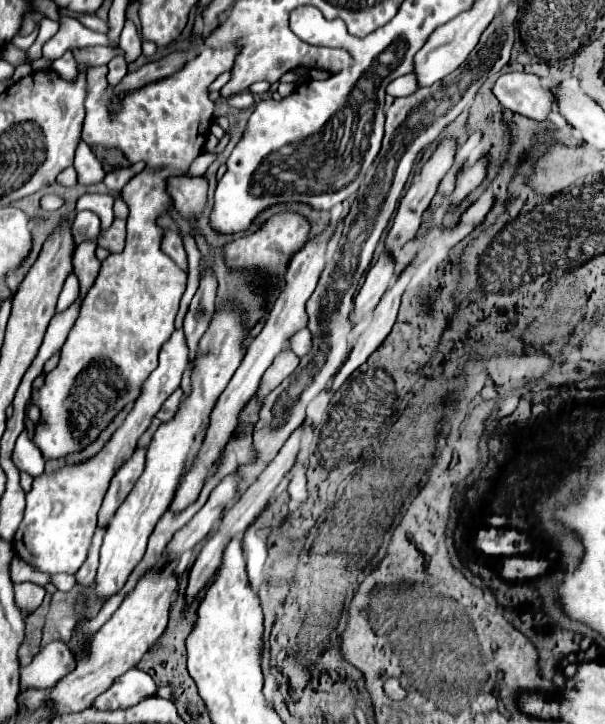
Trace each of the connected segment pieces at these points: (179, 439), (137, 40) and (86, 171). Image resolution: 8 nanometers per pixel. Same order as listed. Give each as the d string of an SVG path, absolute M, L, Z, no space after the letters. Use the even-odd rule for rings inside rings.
M227 309L223 313L215 313L209 331L199 341L191 395L183 397L177 415L171 421L163 423L153 435L153 441L147 449L147 467L143 475L139 477L139 481L135 483L133 491L129 493L127 501L117 509L115 517L111 519L105 531L103 545L101 545L101 561L99 561L99 569L95 577L95 597L99 597L103 603L107 603L113 595L117 595L125 587L133 569L141 563L147 549L147 539L153 527L157 525L159 517L167 511L173 499L173 493L177 489L177 481L183 471L187 453L193 445L193 439L197 431L201 429L203 419L207 417L213 403L223 393L223 389L227 387L229 379L233 377L235 369L239 367L243 359L243 353L241 353L243 339L245 339L245 331L235 313Z
M127 17L125 19L125 27L121 31L121 43L119 43L125 51L125 61L135 61L141 55L141 37L137 33L135 23Z
M81 141L75 152L75 171L79 185L97 185L105 179L105 171L93 151Z

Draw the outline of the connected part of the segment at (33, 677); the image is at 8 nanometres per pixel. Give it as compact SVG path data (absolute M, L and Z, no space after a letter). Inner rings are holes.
M55 641L41 649L41 653L31 661L31 665L21 669L21 689L53 687L61 677L73 669L73 655L69 647Z

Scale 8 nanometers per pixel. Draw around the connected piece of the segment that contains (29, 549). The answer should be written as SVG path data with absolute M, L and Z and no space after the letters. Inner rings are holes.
M173 331L171 339L161 347L159 367L145 381L143 393L135 401L133 411L111 437L107 447L81 465L63 467L51 475L43 473L35 477L33 489L27 493L25 519L21 521L13 539L15 553L27 565L39 569L41 573L75 574L79 571L79 565L83 565L83 561L87 559L87 549L91 547L91 537L97 529L97 511L107 493L107 485L111 483L113 473L123 467L131 453L135 453L139 437L149 429L153 417L157 415L165 399L179 387L183 369L187 365L187 355L189 349L183 331Z

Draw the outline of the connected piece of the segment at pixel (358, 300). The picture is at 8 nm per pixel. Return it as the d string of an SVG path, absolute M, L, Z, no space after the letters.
M383 253L379 261L367 271L365 283L355 295L355 305L351 309L353 327L359 325L365 319L365 315L369 315L369 311L377 307L379 299L383 297L383 293L391 283L391 277L393 277L393 257L387 257L387 253Z

